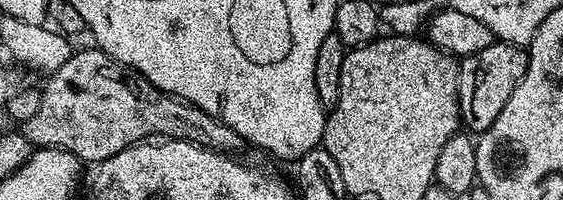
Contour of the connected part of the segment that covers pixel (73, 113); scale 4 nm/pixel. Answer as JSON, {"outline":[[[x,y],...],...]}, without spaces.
{"outline":[[[76,49],[69,56],[69,60],[65,60],[65,64],[61,64],[61,68],[54,70],[48,77],[51,79],[45,84],[42,83],[41,105],[39,105],[37,113],[21,126],[23,134],[31,141],[32,147],[44,150],[68,150],[83,164],[104,162],[109,160],[109,156],[117,156],[117,152],[121,152],[125,148],[154,138],[197,144],[206,150],[232,156],[238,155],[239,149],[244,149],[243,138],[237,136],[237,132],[233,132],[233,128],[229,128],[229,124],[209,116],[209,112],[201,112],[201,108],[197,108],[193,104],[161,92],[156,86],[149,84],[149,80],[145,80],[136,70],[132,70],[130,66],[114,62],[103,50],[90,49]]]}

